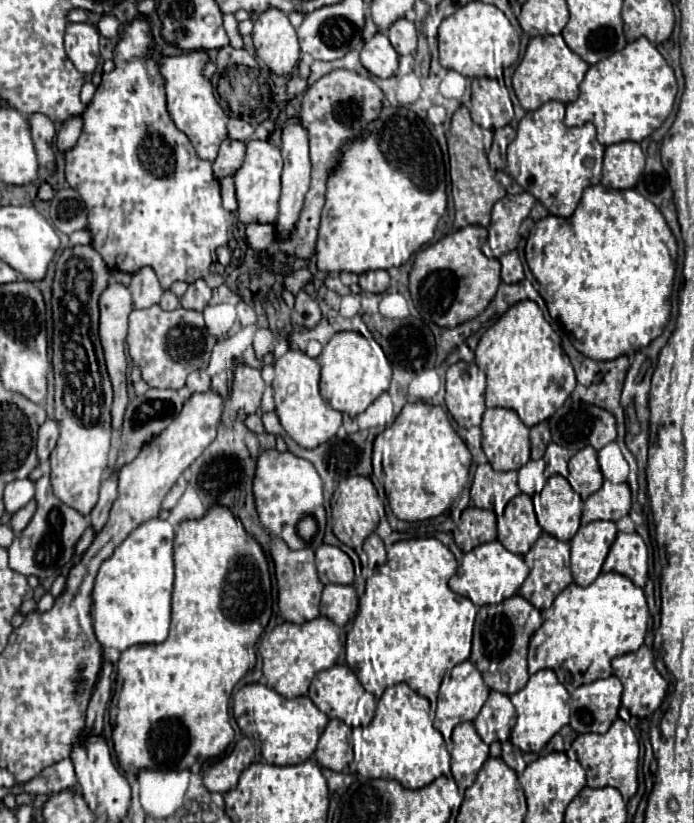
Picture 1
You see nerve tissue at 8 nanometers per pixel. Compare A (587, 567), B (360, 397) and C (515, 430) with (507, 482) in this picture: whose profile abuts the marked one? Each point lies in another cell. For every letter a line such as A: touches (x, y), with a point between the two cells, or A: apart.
A: apart
B: apart
C: touches (500, 470)

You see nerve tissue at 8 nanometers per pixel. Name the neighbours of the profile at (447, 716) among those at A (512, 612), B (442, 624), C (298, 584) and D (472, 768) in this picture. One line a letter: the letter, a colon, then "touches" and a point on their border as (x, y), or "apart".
A: touches (481, 674)
B: touches (448, 672)
C: apart
D: touches (453, 730)

